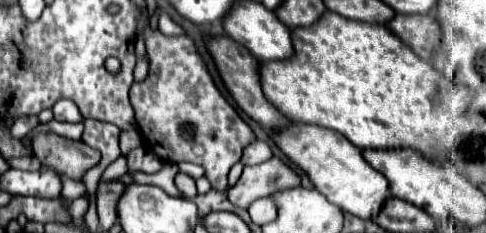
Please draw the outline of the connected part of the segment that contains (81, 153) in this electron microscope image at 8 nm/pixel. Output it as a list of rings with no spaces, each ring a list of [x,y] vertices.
[[[54,133],[38,135],[34,139],[34,155],[40,163],[60,169],[60,173],[74,181],[82,181],[86,171],[96,167],[102,159],[100,151],[84,141],[72,141]]]

